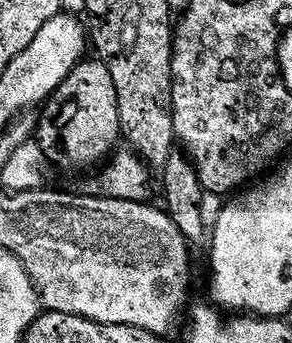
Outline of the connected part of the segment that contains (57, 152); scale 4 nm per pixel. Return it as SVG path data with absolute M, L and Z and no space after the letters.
M88 57L75 63L57 89L43 102L41 108L43 111L35 124L34 141L38 145L39 154L45 160L47 158L64 169L78 169L100 158L103 160L115 148L114 143L121 134L119 110L116 106L116 87L113 84L112 75L99 58L93 58Z

